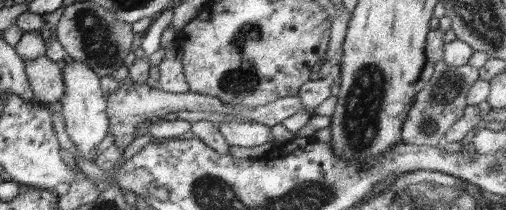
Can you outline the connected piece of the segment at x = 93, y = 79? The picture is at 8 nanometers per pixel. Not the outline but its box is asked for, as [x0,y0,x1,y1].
[60,60,111,160]

